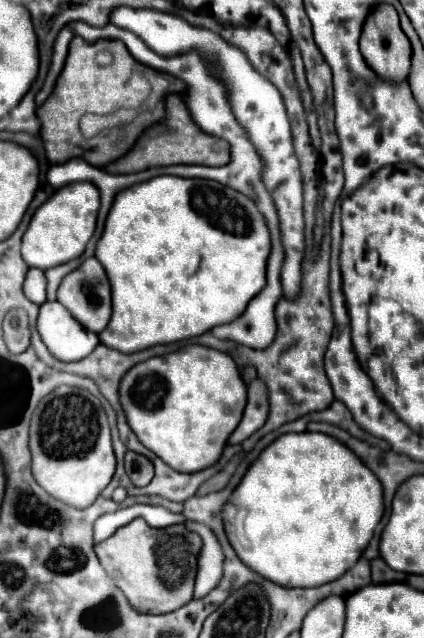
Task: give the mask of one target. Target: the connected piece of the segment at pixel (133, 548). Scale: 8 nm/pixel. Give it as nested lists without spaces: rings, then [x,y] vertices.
[[[136,518],[118,528],[108,540],[94,544],[94,552],[102,568],[112,576],[114,584],[124,592],[130,606],[142,614],[166,614],[192,600],[196,554],[200,552],[200,536],[188,532],[184,524],[168,528],[148,528]]]

